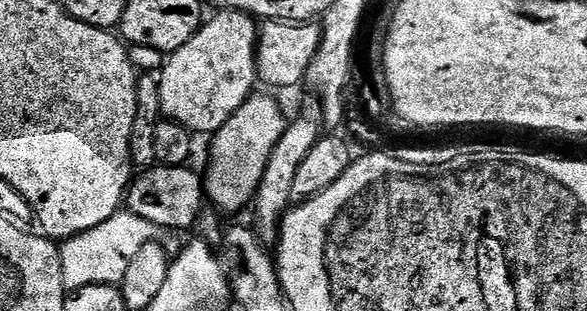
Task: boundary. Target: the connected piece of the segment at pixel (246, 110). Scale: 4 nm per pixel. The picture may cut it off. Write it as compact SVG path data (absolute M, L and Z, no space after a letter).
M255 92L223 126L214 131L212 135L214 147L210 150L210 167L204 170L204 194L209 205L211 202L222 210L242 210L253 203L254 194L258 191L260 184L260 176L264 176L264 168L268 164L268 156L272 156L272 148L276 148L276 144L282 139L287 125L288 118L282 115L277 100L261 92Z

